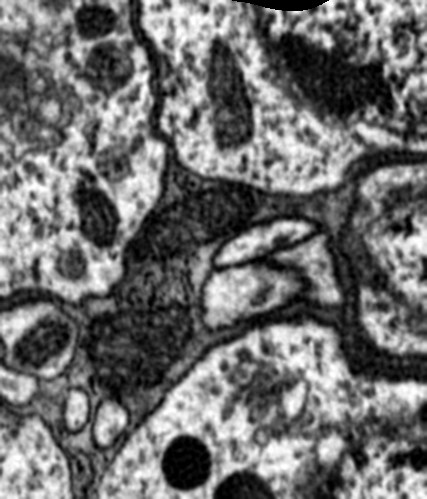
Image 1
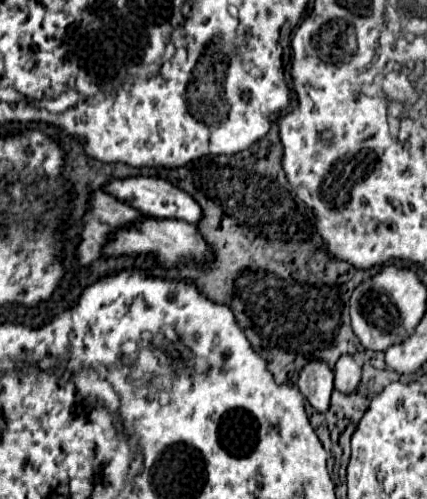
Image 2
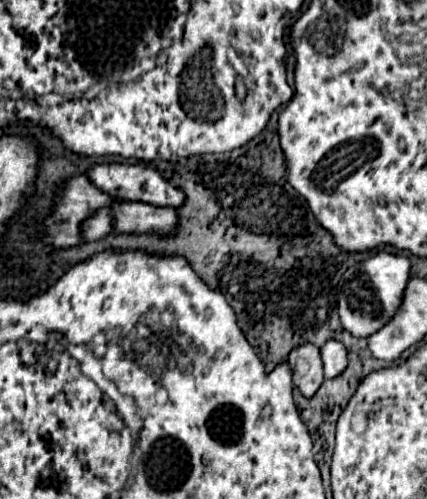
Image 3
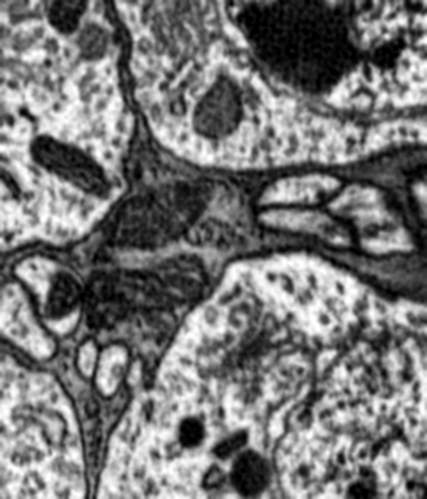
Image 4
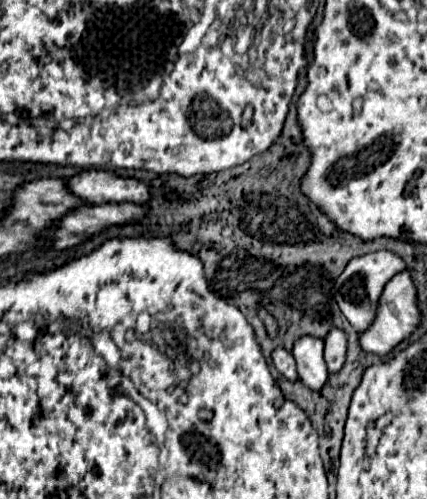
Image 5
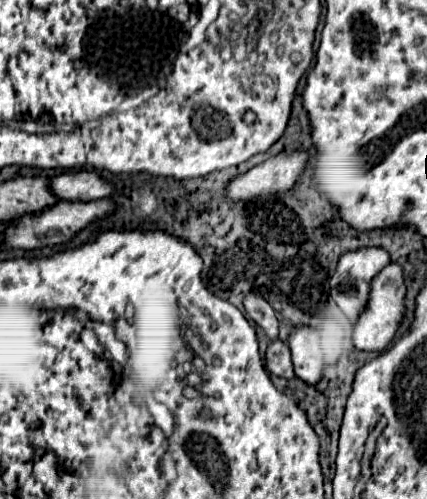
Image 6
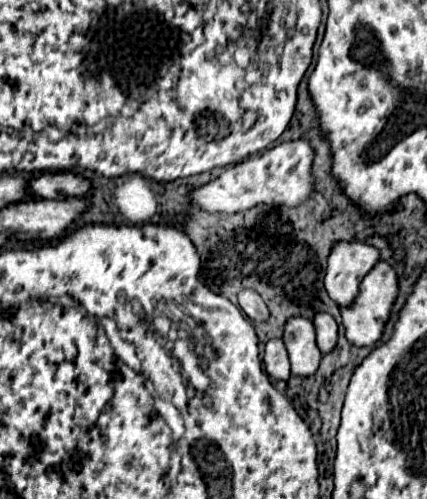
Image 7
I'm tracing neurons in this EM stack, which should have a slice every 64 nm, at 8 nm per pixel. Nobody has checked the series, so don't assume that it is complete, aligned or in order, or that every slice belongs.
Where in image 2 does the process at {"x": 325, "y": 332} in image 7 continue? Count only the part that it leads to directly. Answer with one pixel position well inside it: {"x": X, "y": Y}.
{"x": 348, "y": 374}

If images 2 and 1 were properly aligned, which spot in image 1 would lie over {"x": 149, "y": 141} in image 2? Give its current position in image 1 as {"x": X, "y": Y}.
{"x": 289, "y": 176}

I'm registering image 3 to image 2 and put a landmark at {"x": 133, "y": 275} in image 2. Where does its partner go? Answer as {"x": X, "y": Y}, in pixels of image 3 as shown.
{"x": 124, "y": 265}

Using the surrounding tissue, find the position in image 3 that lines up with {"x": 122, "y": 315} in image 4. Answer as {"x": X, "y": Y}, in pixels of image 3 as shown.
{"x": 295, "y": 307}

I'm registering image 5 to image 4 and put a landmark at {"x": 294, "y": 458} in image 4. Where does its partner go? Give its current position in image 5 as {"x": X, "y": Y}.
{"x": 132, "y": 458}

